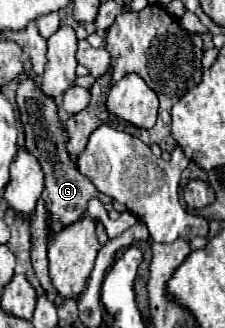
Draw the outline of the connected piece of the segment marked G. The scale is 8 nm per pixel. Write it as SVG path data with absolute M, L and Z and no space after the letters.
M35 80L19 82L17 106L19 106L21 122L23 122L23 128L25 128L25 146L27 146L29 152L33 152L39 158L41 168L45 172L45 192L47 192L45 200L47 200L47 208L51 212L51 228L57 232L59 228L79 220L83 216L83 212L87 210L87 202L93 196L97 196L105 204L105 208L109 210L111 208L111 198L97 192L95 186L69 160L67 150L65 150L67 134L61 130L57 104L39 90Z

